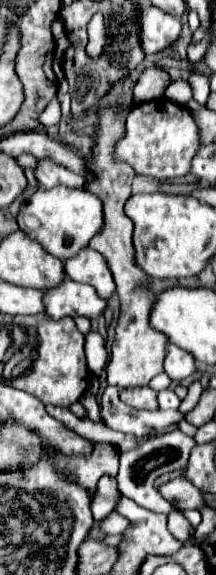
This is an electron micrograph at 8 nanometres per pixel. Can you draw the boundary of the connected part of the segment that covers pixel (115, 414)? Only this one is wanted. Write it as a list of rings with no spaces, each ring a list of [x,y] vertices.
[[[106,387],[100,397],[100,409],[102,409],[102,421],[116,431],[130,433],[136,437],[146,437],[150,433],[164,431],[172,425],[176,425],[184,415],[180,411],[138,411],[128,407],[120,401],[116,387]]]

